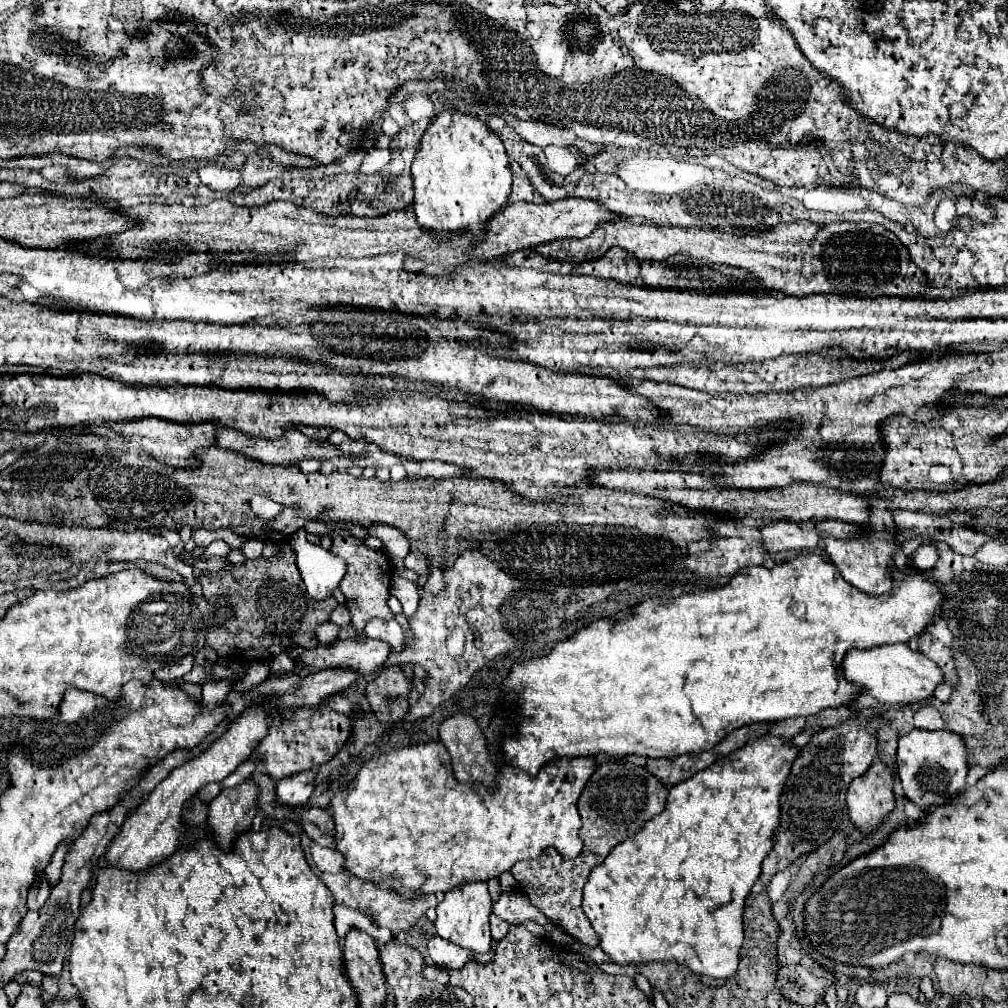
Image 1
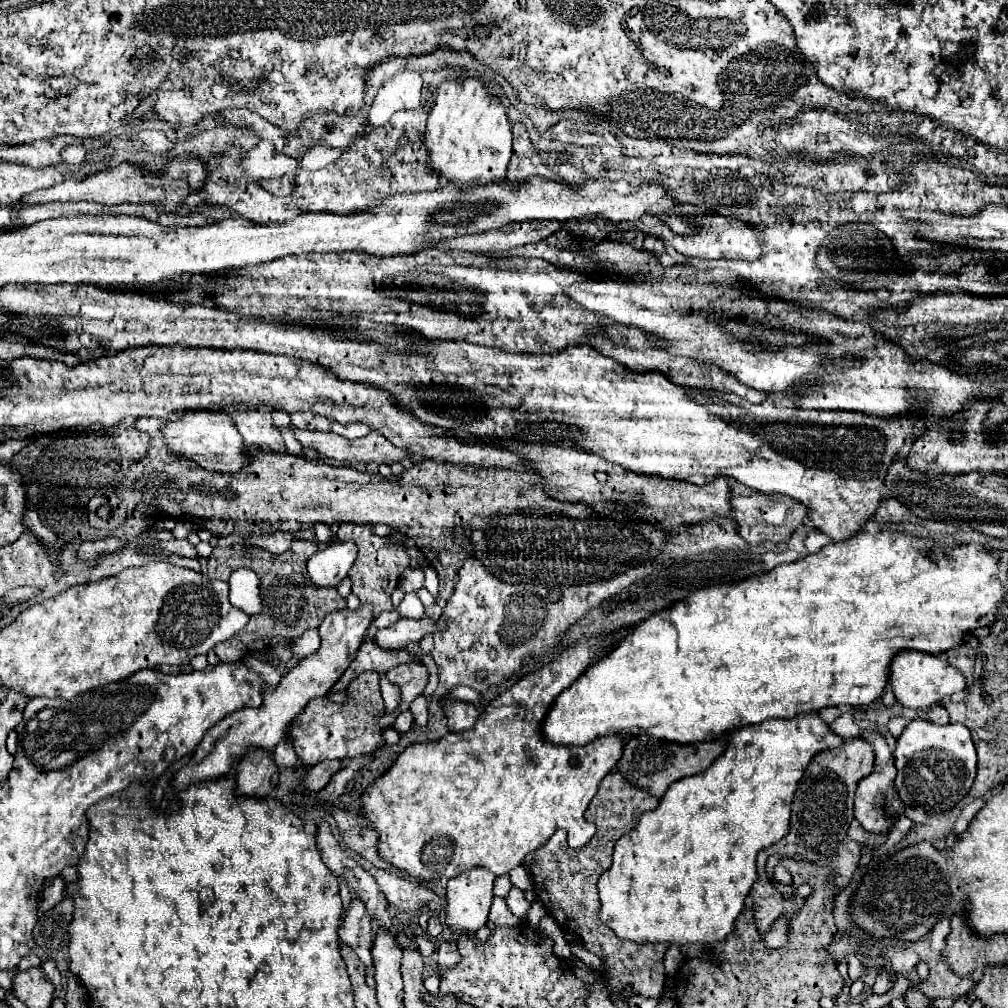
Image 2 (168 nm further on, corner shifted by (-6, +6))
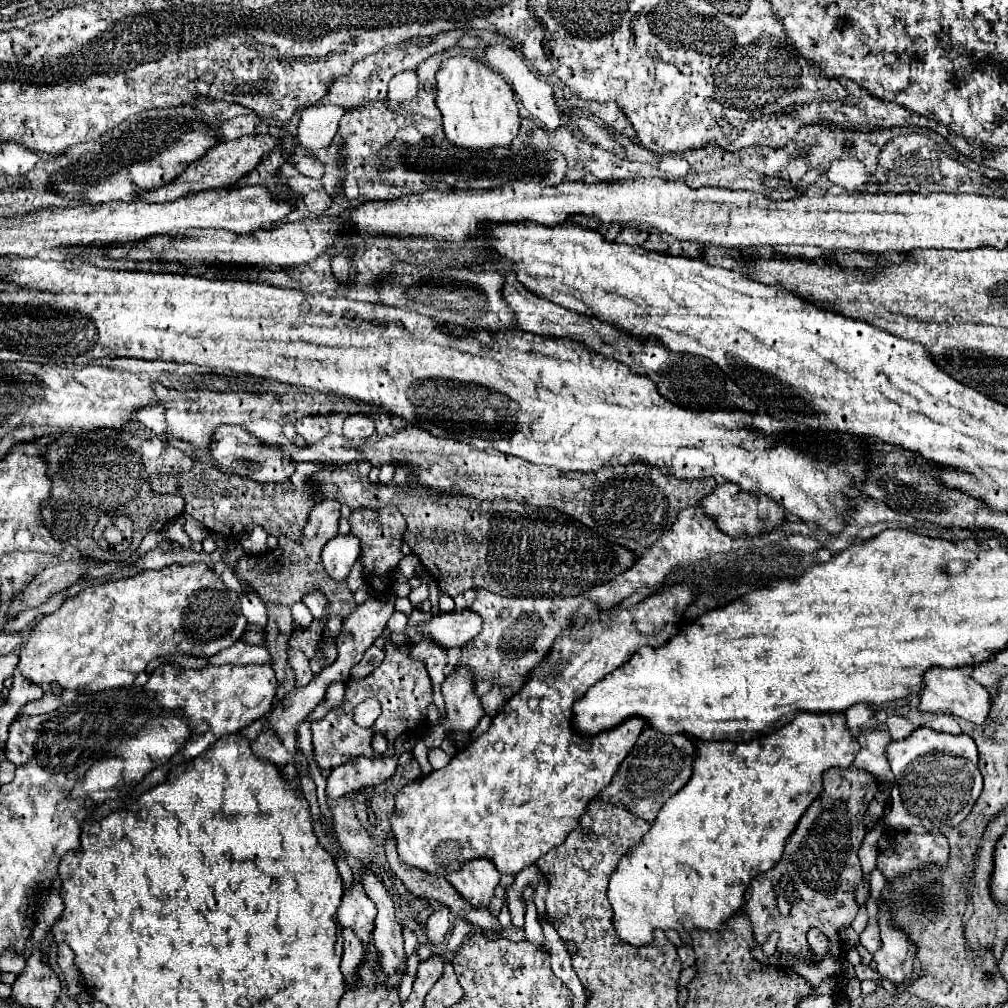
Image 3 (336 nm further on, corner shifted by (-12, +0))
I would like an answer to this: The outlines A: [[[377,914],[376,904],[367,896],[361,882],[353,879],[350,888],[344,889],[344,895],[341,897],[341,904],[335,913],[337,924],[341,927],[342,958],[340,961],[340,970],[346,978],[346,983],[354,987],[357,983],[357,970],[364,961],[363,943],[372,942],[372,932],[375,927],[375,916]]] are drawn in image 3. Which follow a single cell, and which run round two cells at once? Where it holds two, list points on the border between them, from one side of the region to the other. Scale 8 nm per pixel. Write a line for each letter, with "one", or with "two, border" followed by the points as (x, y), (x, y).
A: two, border (341, 928), (348, 927), (363, 942)

